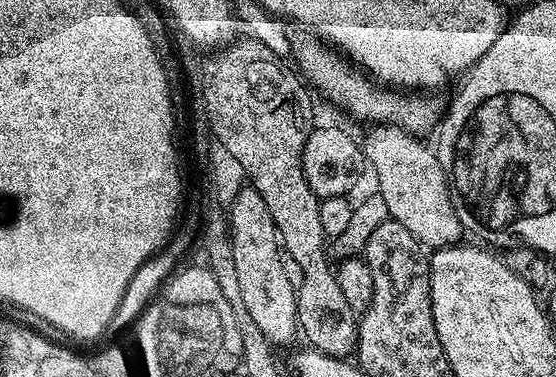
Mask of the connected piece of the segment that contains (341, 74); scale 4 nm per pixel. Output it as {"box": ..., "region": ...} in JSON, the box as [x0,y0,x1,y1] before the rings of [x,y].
{"box":[295,40,443,134],"region":[[[307,40],[307,43],[298,45],[295,59],[297,58],[298,71],[300,75],[316,90],[321,90],[322,94],[330,100],[337,108],[342,108],[345,112],[350,112],[357,120],[369,120],[377,124],[397,125],[405,132],[412,134],[423,134],[438,127],[443,115],[443,104],[437,100],[432,100],[429,94],[402,94],[397,90],[390,90],[385,86],[374,86],[354,65],[350,64],[344,56],[338,54],[330,45],[315,40]]]}

